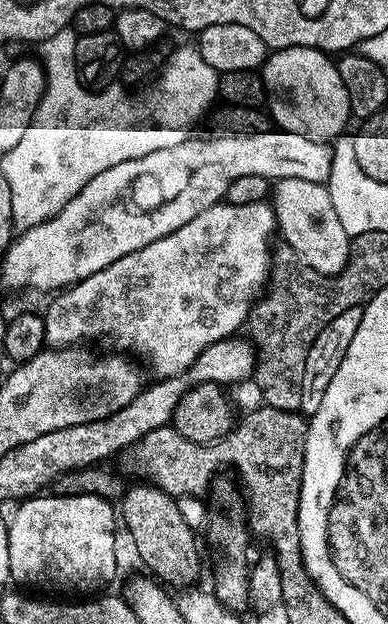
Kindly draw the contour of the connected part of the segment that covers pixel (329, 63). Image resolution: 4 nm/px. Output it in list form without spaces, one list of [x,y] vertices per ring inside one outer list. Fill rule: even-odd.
[[[306,46],[276,48],[262,65],[262,79],[267,111],[279,131],[308,136],[317,142],[332,142],[346,132],[352,107],[346,86],[342,86],[342,74],[338,74],[336,60],[329,53]]]

